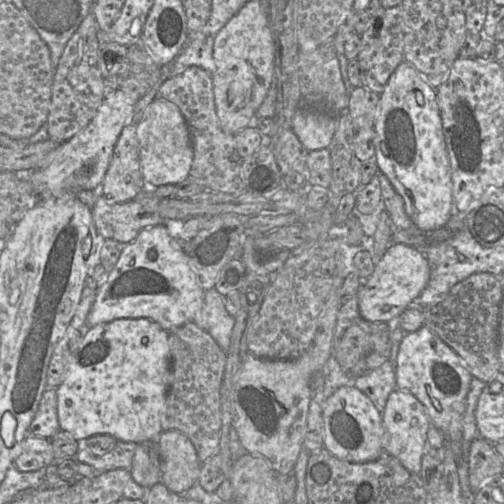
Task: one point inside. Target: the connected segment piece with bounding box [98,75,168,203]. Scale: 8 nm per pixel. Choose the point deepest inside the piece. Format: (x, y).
(123, 181)

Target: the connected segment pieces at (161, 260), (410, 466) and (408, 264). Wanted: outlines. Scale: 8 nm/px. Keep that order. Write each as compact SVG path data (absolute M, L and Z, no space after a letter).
M156 225L141 230L123 249L107 279L97 288L86 326L120 318L148 318L164 330L173 330L193 322L205 294L188 265L186 254L173 246L166 226Z
M395 389L388 397L382 413L384 425L383 453L398 459L412 474L419 474L427 432L431 426L426 407L410 392Z
M406 244L391 245L375 265L372 275L362 282L359 289L359 310L362 317L371 322L385 323L399 318L426 287L430 273L427 258L417 247Z

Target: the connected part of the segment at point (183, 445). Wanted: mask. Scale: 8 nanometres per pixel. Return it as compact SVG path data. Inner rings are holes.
M178 430L163 431L158 437L161 482L181 494L198 483L201 461L191 440Z

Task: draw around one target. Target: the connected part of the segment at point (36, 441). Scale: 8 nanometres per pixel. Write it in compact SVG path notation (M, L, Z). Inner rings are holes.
M27 437L22 445L22 453L15 459L13 467L32 472L46 469L52 464L55 464L55 458L50 439Z

